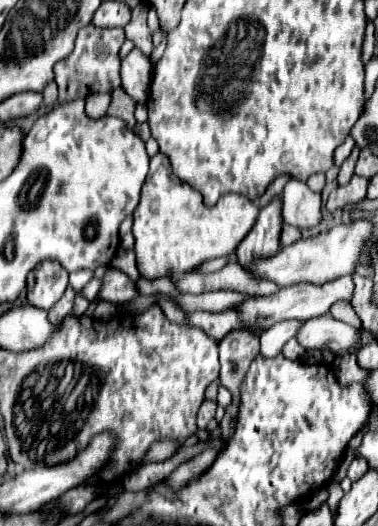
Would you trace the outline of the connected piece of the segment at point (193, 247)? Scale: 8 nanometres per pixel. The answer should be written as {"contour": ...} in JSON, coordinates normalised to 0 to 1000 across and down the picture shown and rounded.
{"contour":[[[415,289],[399,300],[373,384],[352,403],[352,449],[362,510],[373,525],[484,525],[537,494],[606,487],[680,422],[685,395],[638,369],[595,369],[569,392],[542,392],[521,361],[479,350],[452,323],[447,300]]]}

